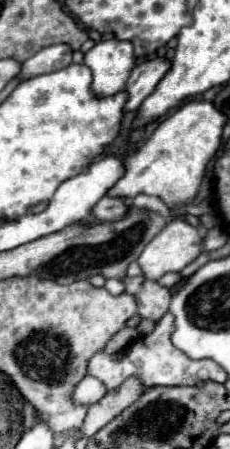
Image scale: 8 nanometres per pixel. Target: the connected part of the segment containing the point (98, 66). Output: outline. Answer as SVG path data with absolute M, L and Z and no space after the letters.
M99 41L85 53L85 65L93 73L91 89L97 97L111 97L123 91L131 69L135 67L133 45L129 41Z

